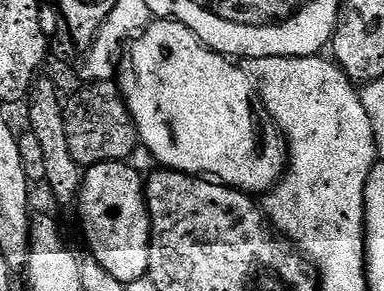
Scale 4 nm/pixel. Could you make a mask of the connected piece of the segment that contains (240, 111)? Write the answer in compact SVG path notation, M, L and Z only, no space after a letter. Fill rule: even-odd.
M155 18L150 22L123 54L116 82L134 118L141 146L150 150L158 162L155 164L186 175L209 177L247 193L269 193L286 175L286 136L266 111L254 80L237 62L211 51L178 20Z

